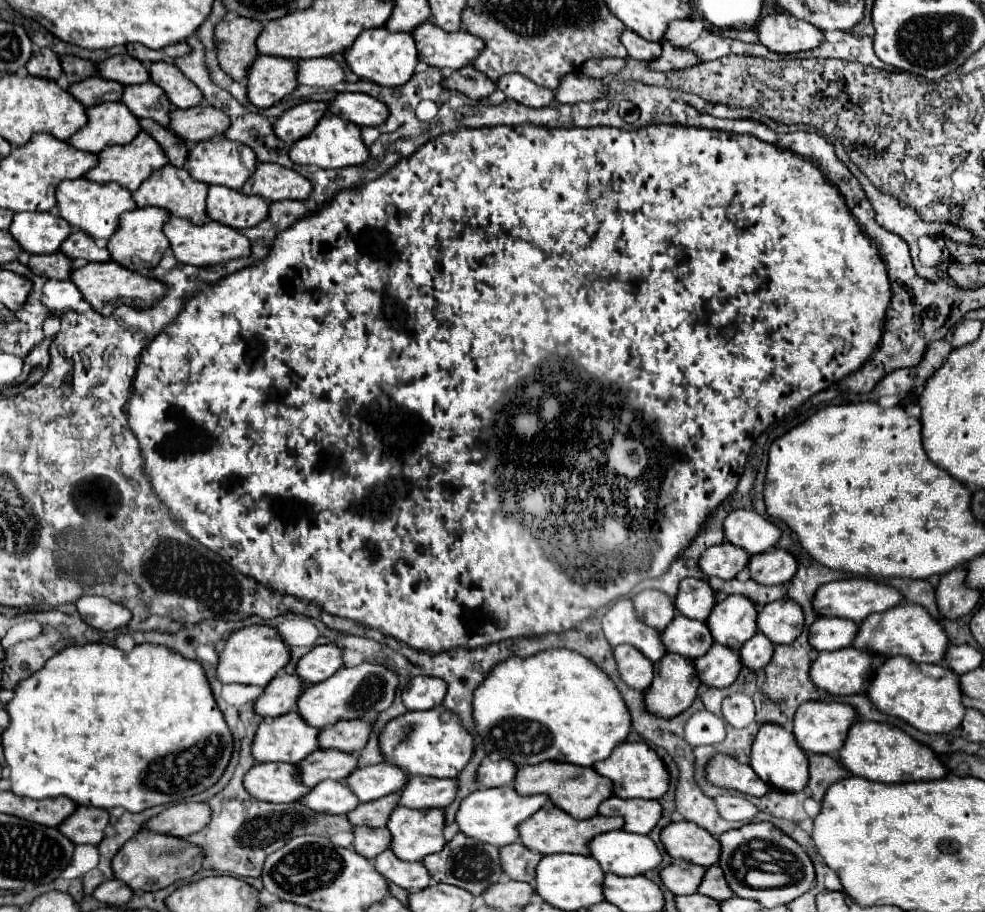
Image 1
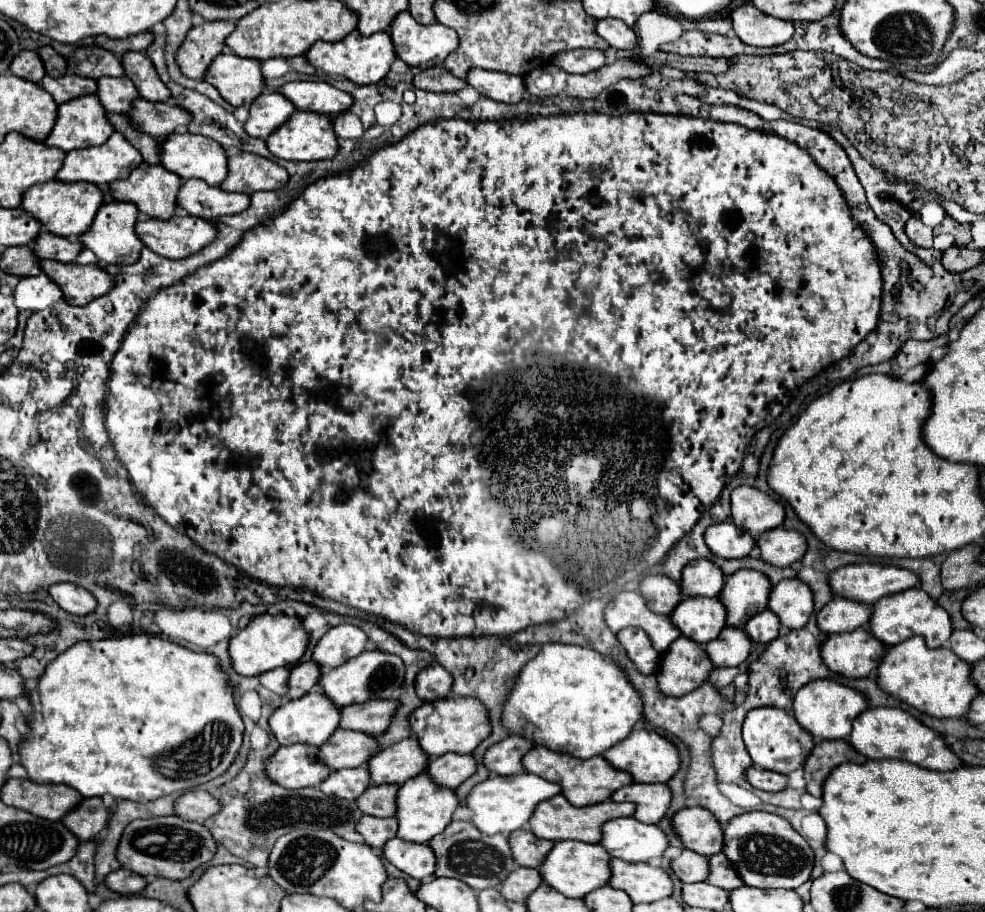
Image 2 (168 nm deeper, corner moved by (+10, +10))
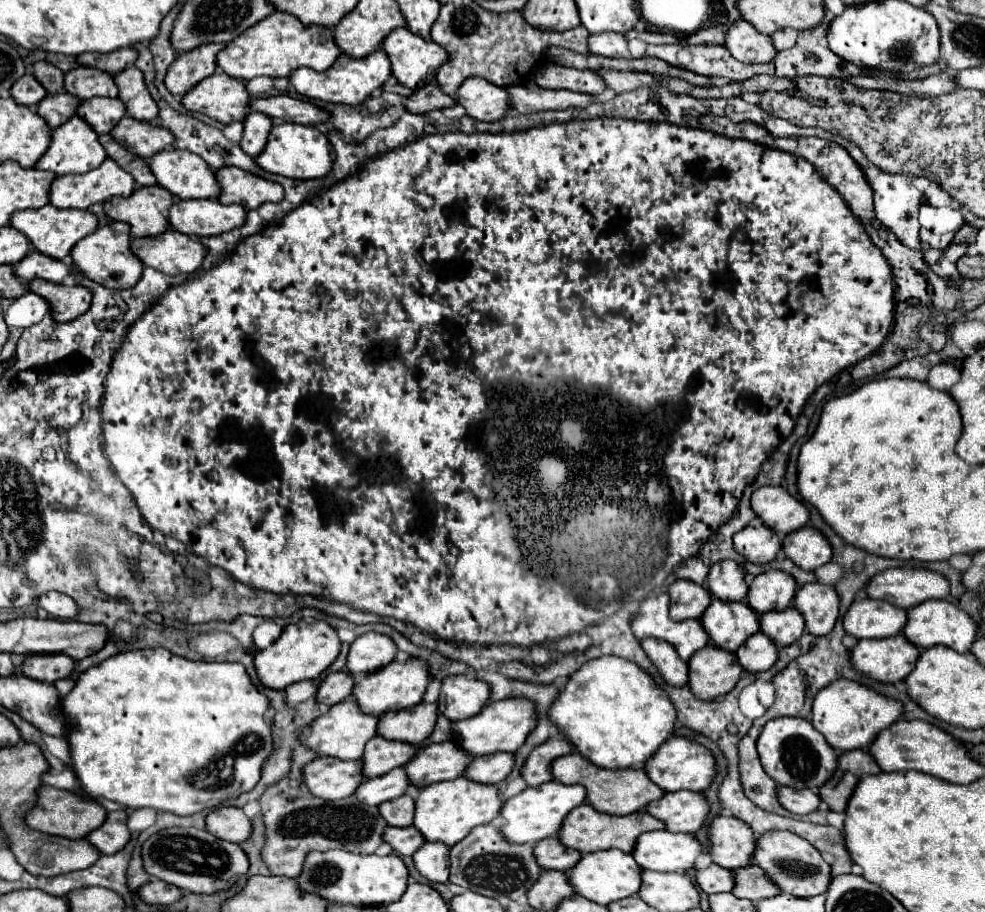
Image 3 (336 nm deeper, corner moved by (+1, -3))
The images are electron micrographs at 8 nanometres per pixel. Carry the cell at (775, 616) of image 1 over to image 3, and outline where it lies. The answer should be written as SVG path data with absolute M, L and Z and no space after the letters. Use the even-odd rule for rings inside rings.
M807 583L797 591L795 607L805 615L809 633L827 635L839 617L839 595L833 585Z

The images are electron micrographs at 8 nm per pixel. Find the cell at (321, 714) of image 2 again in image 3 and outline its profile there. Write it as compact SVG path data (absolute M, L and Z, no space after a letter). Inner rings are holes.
M349 697L333 705L319 719L315 719L309 731L301 735L301 741L303 745L315 749L319 755L331 755L337 759L361 759L365 743L377 735L377 723L379 723L379 717L363 713L359 709L359 703L353 697Z

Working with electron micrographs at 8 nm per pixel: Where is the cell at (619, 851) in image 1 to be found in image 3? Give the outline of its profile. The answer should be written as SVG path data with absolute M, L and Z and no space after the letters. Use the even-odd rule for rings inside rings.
M663 829L643 833L633 851L633 857L637 863L643 863L643 869L681 873L695 865L699 853L701 843L693 833L671 833Z

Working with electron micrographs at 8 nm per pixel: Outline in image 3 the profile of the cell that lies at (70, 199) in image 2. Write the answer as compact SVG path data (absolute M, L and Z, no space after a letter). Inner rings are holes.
M45 205L41 209L17 211L11 217L11 227L23 233L35 251L61 261L65 255L69 255L69 251L79 239L91 235L97 229L97 217L89 211L57 211L55 207Z

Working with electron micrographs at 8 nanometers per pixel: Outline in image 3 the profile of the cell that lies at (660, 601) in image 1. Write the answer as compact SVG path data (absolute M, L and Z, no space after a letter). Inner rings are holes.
M675 581L669 587L671 595L671 619L673 621L685 621L685 619L699 619L705 613L705 607L709 607L709 591L705 591L703 585L697 585L693 581Z

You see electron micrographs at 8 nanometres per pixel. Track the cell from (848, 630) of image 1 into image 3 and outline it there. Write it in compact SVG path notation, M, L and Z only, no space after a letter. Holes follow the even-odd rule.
M871 597L855 601L843 619L845 631L857 639L899 635L905 623L907 623L907 609Z

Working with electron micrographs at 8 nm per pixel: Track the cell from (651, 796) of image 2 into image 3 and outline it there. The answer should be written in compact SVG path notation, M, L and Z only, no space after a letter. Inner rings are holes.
M677 791L665 793L661 799L647 805L647 813L665 821L669 831L695 833L703 827L709 815L709 803L703 793Z

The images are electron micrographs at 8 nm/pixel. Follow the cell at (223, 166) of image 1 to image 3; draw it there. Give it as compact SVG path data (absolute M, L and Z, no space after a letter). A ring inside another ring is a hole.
M165 149L153 155L149 169L157 175L157 185L179 199L213 199L219 195L219 183L209 165L189 151Z

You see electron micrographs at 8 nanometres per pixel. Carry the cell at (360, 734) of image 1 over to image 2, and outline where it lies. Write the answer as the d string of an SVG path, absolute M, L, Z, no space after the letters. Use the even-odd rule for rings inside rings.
M372 700L340 708L340 728L358 730L368 736L378 736L388 728L390 716L396 710L394 700Z

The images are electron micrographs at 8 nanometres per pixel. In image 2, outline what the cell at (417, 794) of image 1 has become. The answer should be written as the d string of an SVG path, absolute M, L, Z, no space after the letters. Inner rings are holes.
M444 754L432 758L426 766L426 774L444 788L458 788L466 778L476 772L476 760L472 754Z

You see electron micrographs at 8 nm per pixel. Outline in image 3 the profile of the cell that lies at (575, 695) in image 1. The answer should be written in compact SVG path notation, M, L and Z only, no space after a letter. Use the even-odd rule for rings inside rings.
M599 657L575 671L551 707L551 721L593 765L603 769L643 767L677 727L669 695L635 663L621 657Z

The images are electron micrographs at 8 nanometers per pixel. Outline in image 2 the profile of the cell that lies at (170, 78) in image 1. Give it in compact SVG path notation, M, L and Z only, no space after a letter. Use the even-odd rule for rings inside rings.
M126 52L122 56L126 76L136 84L142 98L152 102L170 100L170 88L160 80L152 60L144 52Z

